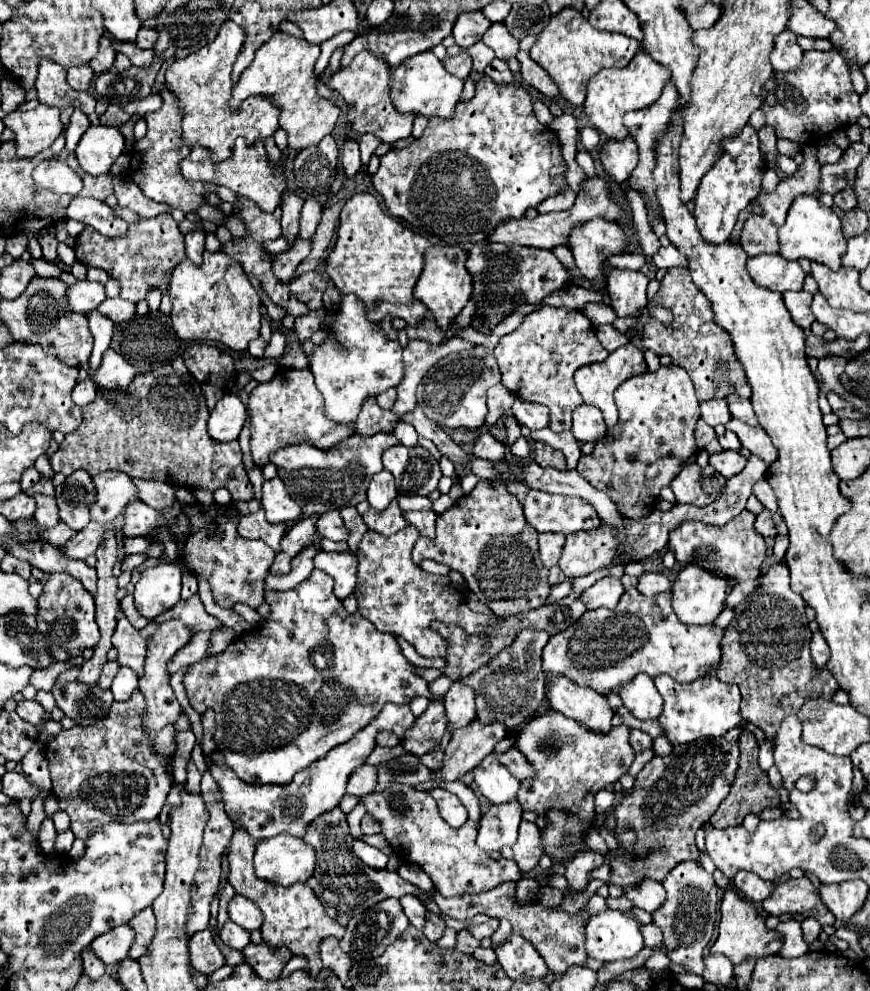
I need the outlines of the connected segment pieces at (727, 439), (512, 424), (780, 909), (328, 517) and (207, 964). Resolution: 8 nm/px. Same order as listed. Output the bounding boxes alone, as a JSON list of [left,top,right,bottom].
[[718,430,742,452],[504,414,522,446],[764,878,834,926],[316,510,348,540],[190,928,226,974]]

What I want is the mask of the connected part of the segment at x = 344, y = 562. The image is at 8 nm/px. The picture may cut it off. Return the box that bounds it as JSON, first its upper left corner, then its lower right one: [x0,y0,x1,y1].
[314,550,358,600]

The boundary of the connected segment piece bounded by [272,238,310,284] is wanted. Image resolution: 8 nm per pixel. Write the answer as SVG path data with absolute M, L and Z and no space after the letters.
M298 238L298 242L294 244L292 250L284 252L284 254L276 254L272 258L272 268L274 268L274 276L288 284L292 280L292 274L296 270L296 266L310 254L310 240L302 240Z

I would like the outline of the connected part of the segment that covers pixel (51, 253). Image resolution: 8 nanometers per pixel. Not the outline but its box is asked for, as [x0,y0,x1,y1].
[40,232,58,262]

